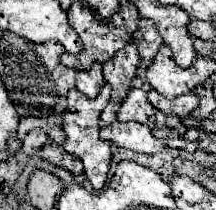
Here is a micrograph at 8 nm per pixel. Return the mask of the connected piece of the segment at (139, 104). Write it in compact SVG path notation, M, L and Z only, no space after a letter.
M140 88L130 90L128 98L124 100L124 104L118 112L118 120L120 122L140 122L140 124L146 124L152 130L168 126L168 128L174 128L178 132L178 136L186 134L186 126L182 124L182 120L176 118L176 116L168 116L168 114L158 112L146 100L146 90L140 90Z

